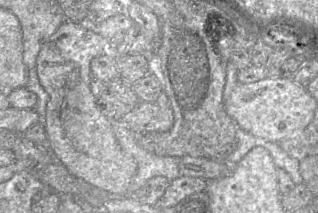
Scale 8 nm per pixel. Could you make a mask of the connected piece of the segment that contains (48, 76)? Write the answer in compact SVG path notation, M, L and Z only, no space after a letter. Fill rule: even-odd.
M65 21L47 38L36 59L40 84L49 95L43 120L48 148L74 176L87 183L119 195L125 195L136 173L135 159L119 145L111 119L97 104L91 92L91 60L108 50L108 42L79 23Z

